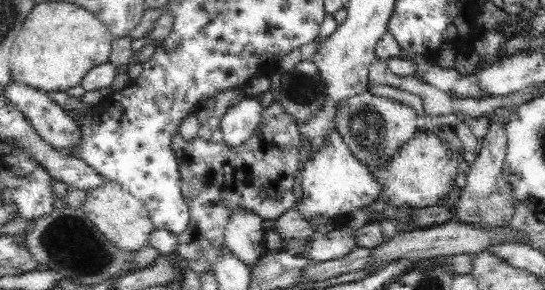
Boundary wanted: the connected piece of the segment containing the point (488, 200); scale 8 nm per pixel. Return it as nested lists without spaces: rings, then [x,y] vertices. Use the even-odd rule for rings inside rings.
[[[490,116],[488,134],[481,140],[481,149],[470,164],[469,171],[462,177],[462,191],[453,213],[454,220],[459,223],[473,224],[476,227],[504,227],[512,218],[516,208],[516,199],[510,192],[510,183],[506,181],[503,162],[507,153],[506,124],[493,120]]]

